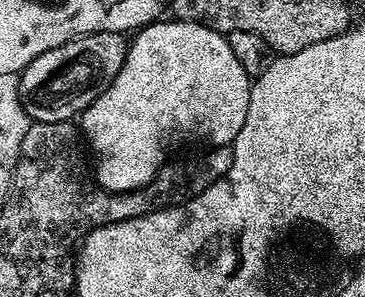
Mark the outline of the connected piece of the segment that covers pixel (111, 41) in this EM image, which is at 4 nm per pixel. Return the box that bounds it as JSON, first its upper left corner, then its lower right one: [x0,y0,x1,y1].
[17,31,126,123]

